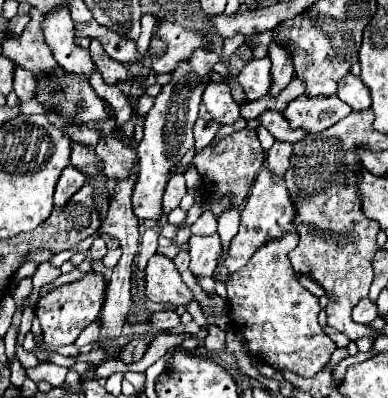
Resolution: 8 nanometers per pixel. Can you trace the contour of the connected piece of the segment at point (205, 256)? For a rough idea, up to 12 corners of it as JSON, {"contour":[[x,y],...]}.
{"contour":[[218,233],[188,239],[190,271],[212,277],[222,255]]}

